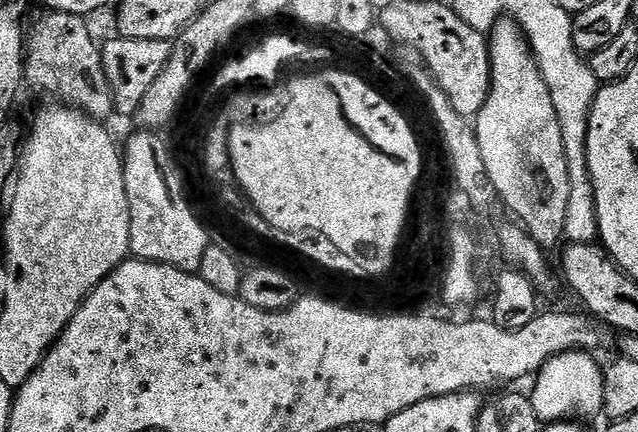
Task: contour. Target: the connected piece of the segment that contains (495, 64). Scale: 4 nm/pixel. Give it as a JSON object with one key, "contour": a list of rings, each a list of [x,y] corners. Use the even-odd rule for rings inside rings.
{"contour":[[[496,21],[489,34],[489,44],[491,94],[485,107],[481,107],[478,117],[473,121],[477,143],[481,143],[481,156],[485,158],[485,171],[489,171],[489,179],[493,179],[493,187],[497,187],[500,201],[510,212],[511,209],[515,212],[514,220],[522,225],[533,239],[537,239],[542,249],[558,250],[559,240],[562,242],[565,237],[565,213],[569,211],[569,171],[561,139],[561,127],[557,123],[557,111],[553,111],[549,87],[545,87],[545,79],[535,62],[535,54],[531,52],[527,36],[516,21]]]}

